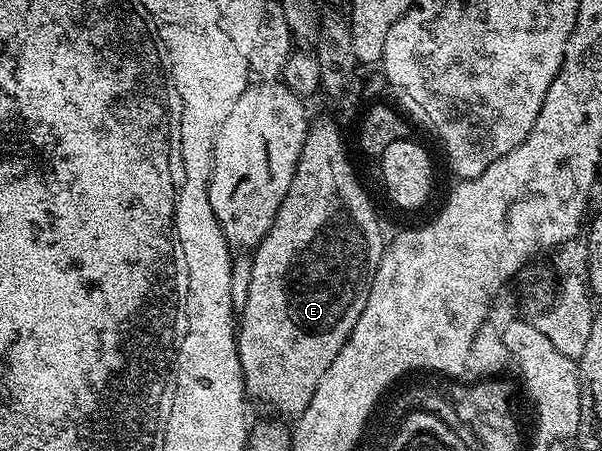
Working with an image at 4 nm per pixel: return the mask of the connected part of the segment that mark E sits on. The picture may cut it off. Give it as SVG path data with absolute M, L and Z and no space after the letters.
M320 117L308 126L308 134L302 143L302 155L298 159L298 167L294 171L294 179L290 183L290 191L286 191L286 199L282 199L282 207L278 207L278 215L274 215L272 226L261 239L251 254L253 271L250 278L250 291L247 296L246 309L238 315L238 332L236 350L244 372L244 392L253 402L261 401L273 409L273 414L292 413L298 415L306 411L310 399L314 399L314 391L318 387L318 379L326 375L330 363L338 356L338 351L348 342L350 331L354 331L354 323L362 315L362 307L366 307L366 299L370 295L370 287L374 275L378 271L378 263L386 248L386 237L380 234L380 221L376 218L376 209L368 198L366 190L360 186L356 173L352 170L352 161L344 150L344 141L340 138L340 129L328 117Z

